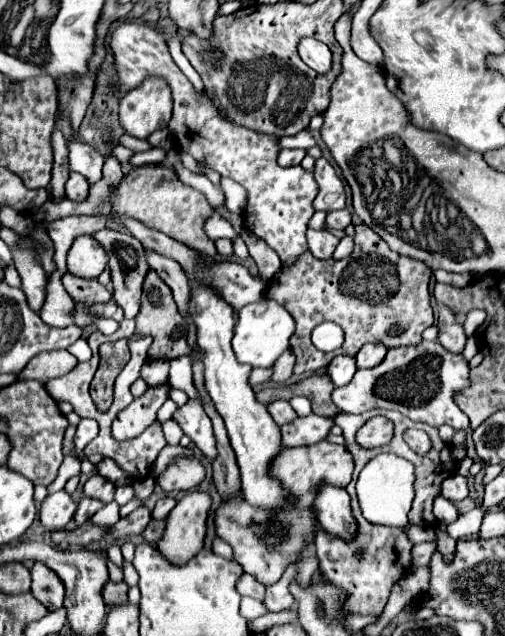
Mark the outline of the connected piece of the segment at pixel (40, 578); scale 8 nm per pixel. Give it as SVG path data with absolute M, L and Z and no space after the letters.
M34 563L34 567L30 569L30 575L32 575L32 595L48 611L60 609L62 607L62 601L64 601L64 585L56 577L56 573L52 573L42 563Z

